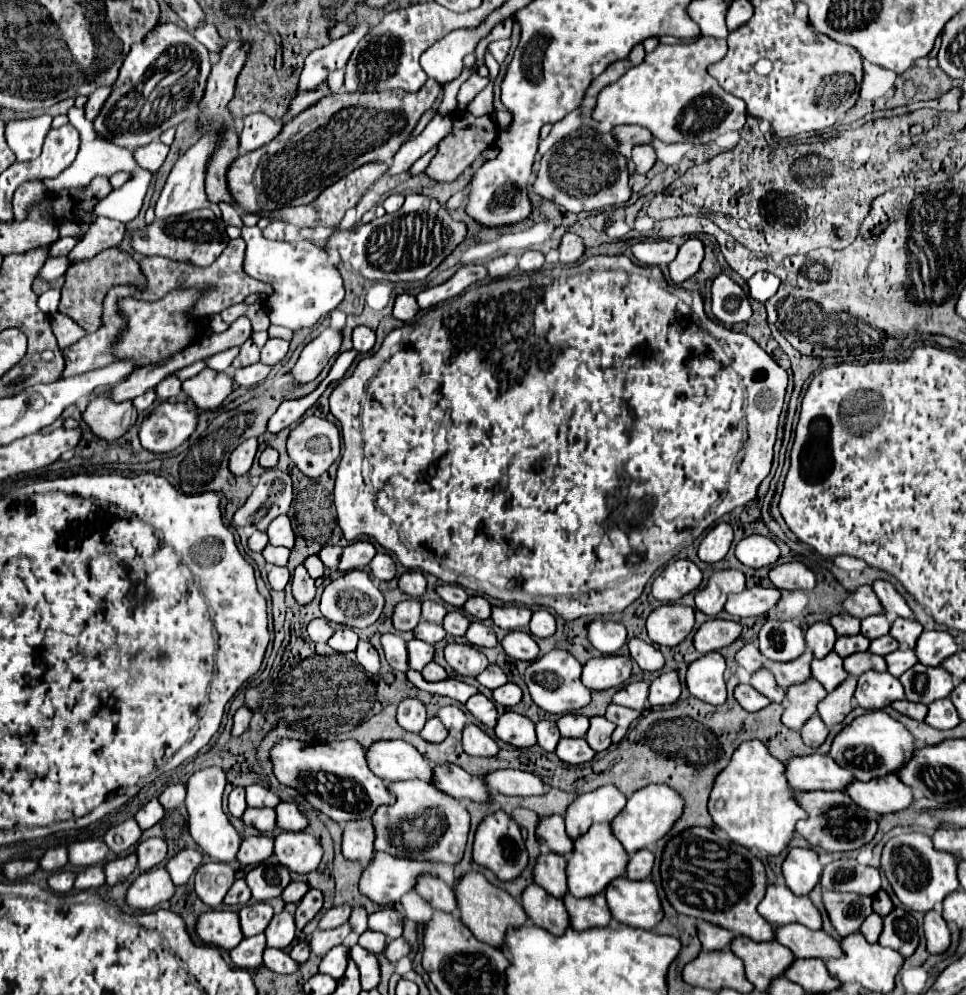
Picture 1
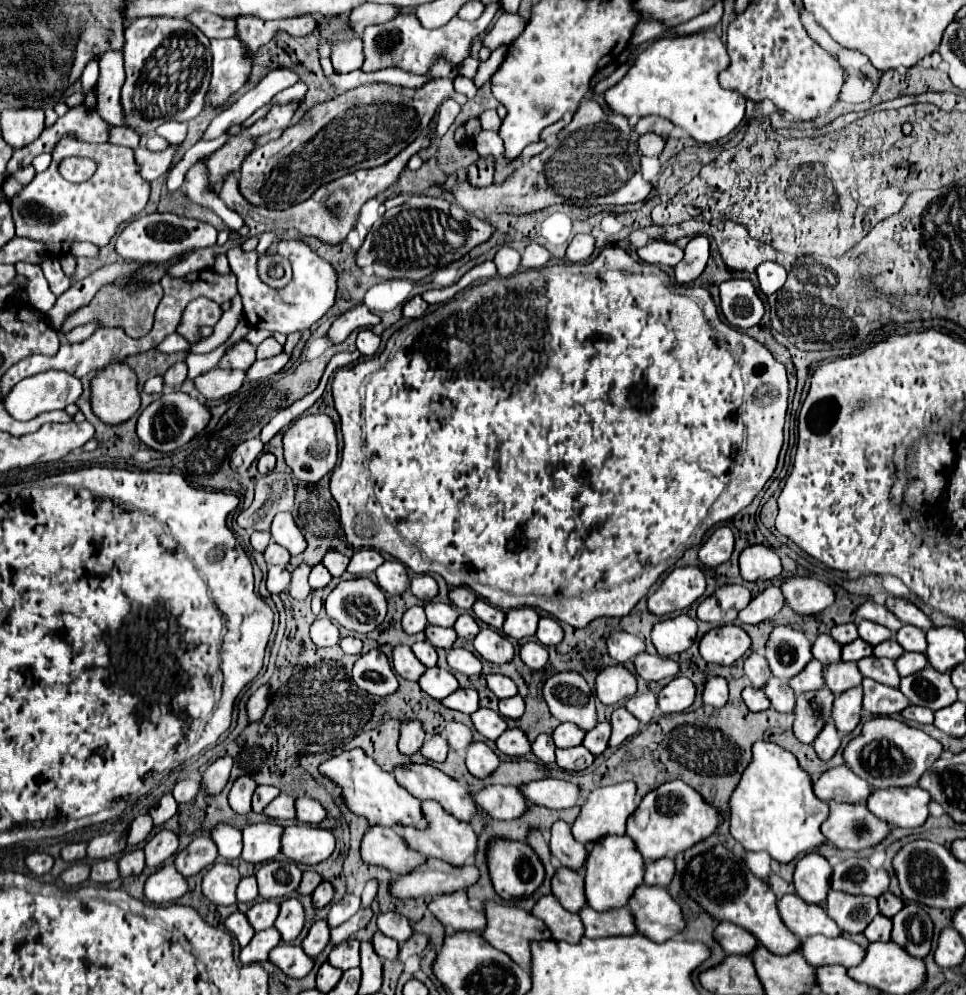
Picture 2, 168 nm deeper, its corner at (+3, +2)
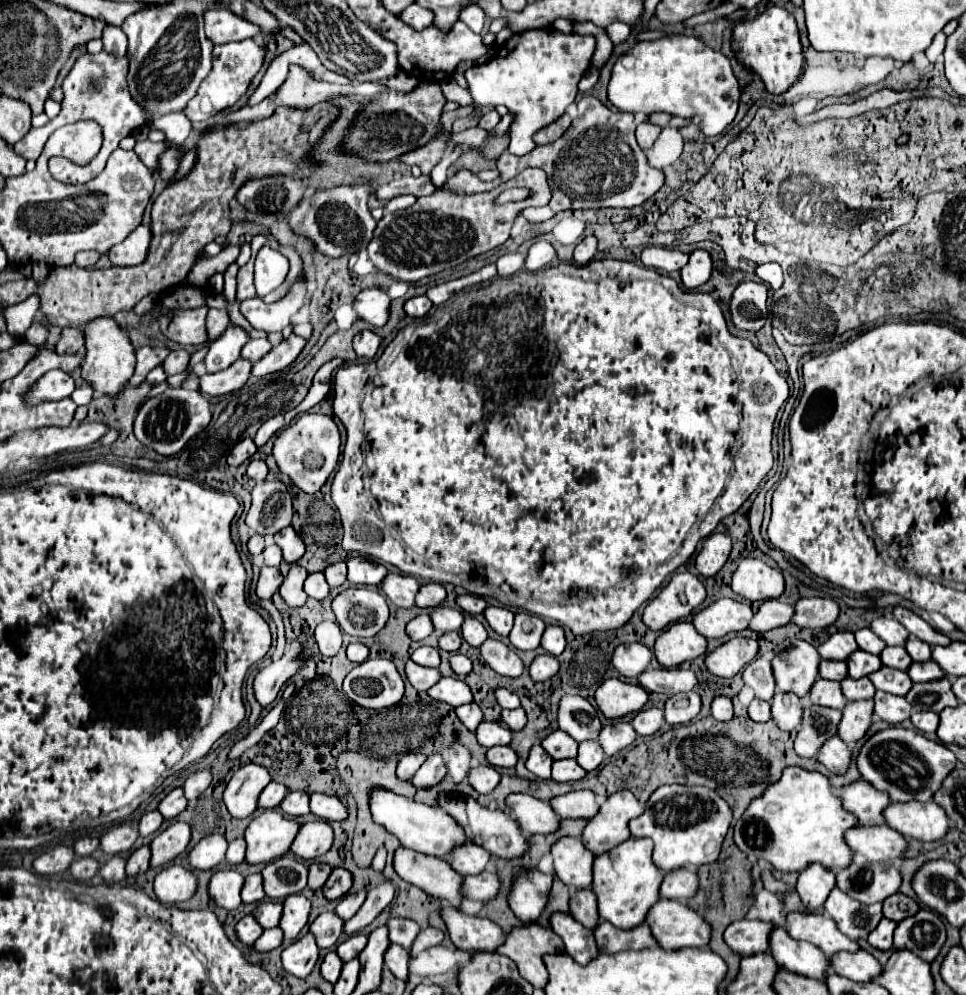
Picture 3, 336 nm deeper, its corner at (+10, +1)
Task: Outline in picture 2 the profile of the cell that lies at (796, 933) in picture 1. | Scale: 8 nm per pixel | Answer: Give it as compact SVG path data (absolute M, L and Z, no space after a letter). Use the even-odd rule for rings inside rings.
M811 936L801 940L799 952L811 966L823 966L823 964L839 964L845 968L857 966L863 956L865 948L859 944L839 936L839 938L823 938L823 936Z

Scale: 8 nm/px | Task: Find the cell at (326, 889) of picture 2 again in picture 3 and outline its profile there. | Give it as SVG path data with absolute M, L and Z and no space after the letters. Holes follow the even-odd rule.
M340 867L340 869L332 869L332 875L328 877L322 891L326 899L340 899L350 891L350 887L352 887L352 873Z

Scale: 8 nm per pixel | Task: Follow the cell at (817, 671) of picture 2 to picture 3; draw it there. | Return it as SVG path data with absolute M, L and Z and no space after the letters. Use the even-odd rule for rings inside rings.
M818 679L808 695L810 703L814 705L822 705L822 707L832 707L832 709L844 709L846 707L846 699L840 691L840 683L838 681L828 681L828 679Z

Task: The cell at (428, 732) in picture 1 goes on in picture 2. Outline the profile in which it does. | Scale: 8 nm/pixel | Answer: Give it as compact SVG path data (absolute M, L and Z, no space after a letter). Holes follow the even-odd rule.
M431 734L427 736L427 740L423 742L421 746L421 754L427 758L427 760L433 760L433 762L443 762L445 756L447 756L447 740L441 736L441 734Z

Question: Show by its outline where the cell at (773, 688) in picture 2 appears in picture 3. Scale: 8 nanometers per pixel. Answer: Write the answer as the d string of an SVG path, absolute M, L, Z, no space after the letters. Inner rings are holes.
M776 691L772 699L772 719L782 731L794 731L802 721L802 711L804 705L796 695Z

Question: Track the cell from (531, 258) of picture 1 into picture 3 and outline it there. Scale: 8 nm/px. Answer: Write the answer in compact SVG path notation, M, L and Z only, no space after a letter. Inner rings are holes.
M538 241L530 247L526 255L526 269L528 271L538 271L548 267L556 259L556 249L548 241Z

